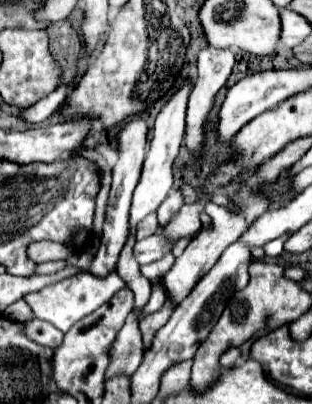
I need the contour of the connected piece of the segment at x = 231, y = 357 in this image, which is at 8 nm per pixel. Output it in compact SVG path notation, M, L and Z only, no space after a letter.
M227 349L227 351L219 357L219 363L221 363L223 369L235 367L235 363L239 363L239 349Z

